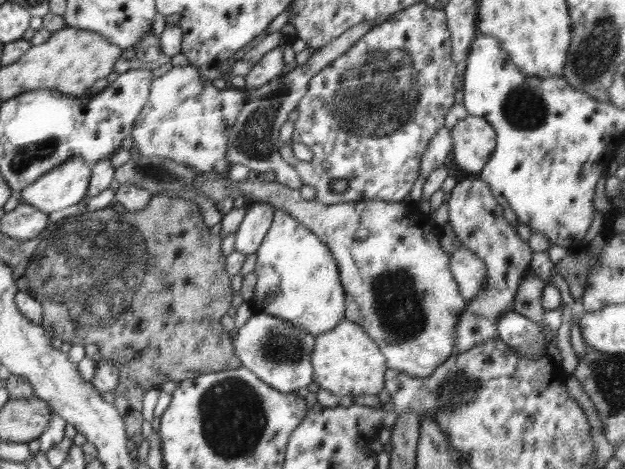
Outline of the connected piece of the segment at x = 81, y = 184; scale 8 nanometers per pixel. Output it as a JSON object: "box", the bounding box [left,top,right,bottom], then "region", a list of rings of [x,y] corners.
{"box":[21,156,92,214],"region":[[[80,156],[71,158],[25,187],[21,201],[48,214],[72,207],[86,197],[92,169]]]}

